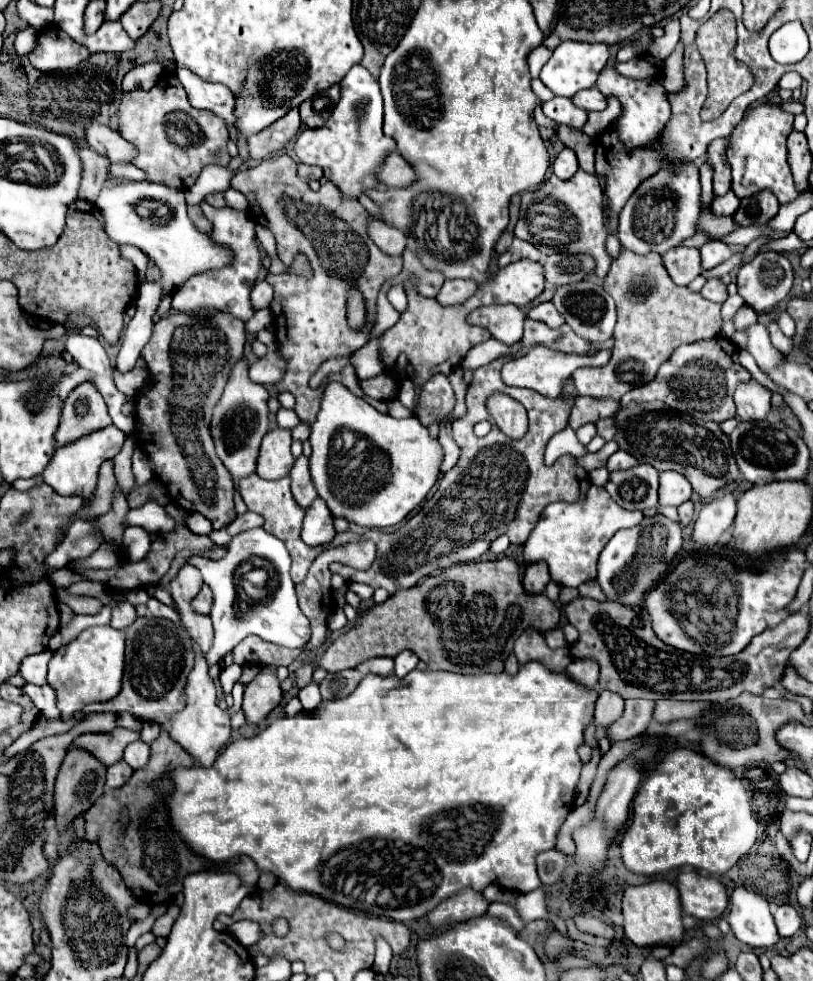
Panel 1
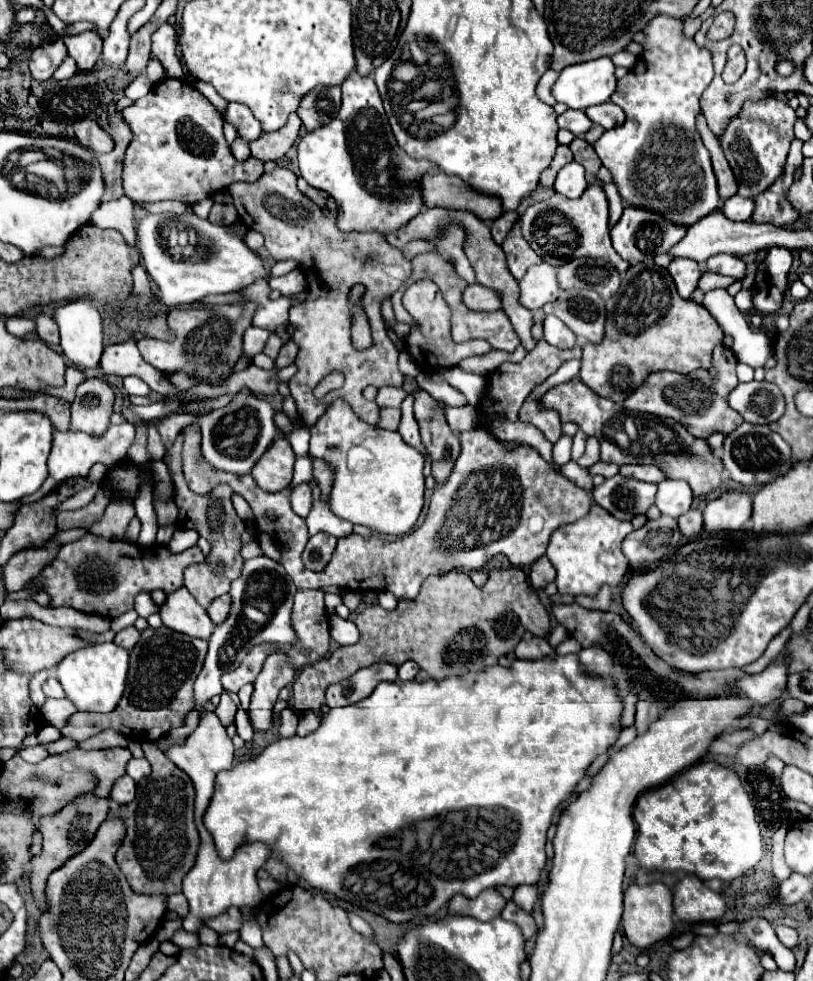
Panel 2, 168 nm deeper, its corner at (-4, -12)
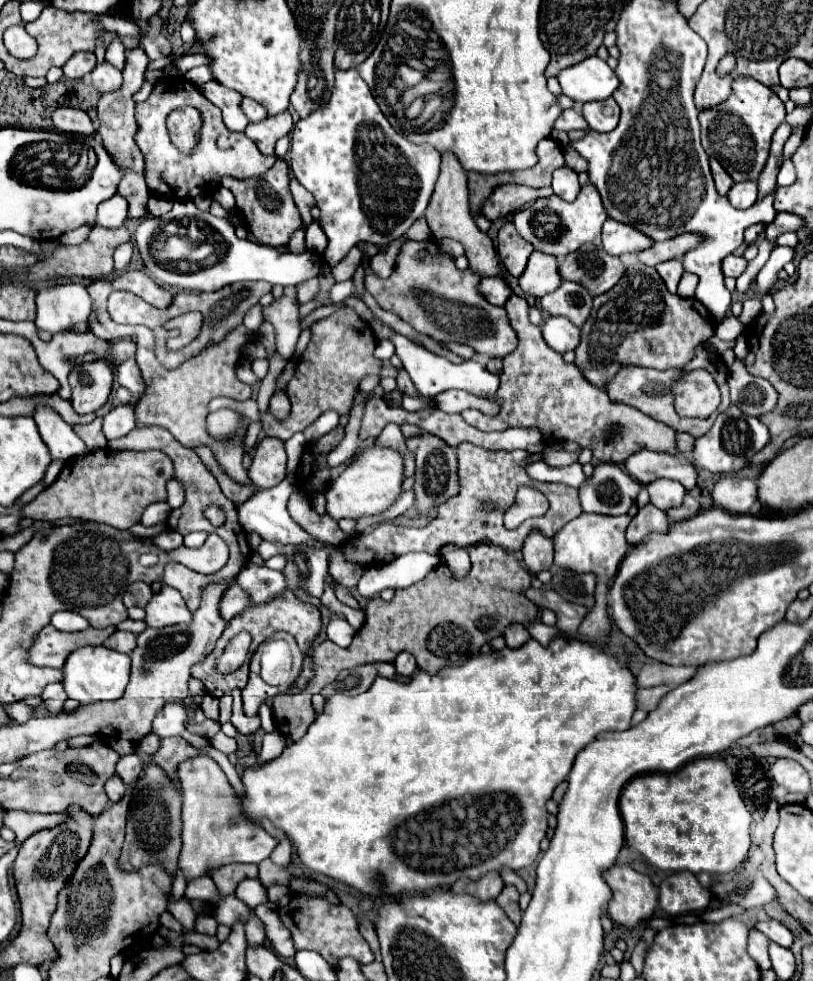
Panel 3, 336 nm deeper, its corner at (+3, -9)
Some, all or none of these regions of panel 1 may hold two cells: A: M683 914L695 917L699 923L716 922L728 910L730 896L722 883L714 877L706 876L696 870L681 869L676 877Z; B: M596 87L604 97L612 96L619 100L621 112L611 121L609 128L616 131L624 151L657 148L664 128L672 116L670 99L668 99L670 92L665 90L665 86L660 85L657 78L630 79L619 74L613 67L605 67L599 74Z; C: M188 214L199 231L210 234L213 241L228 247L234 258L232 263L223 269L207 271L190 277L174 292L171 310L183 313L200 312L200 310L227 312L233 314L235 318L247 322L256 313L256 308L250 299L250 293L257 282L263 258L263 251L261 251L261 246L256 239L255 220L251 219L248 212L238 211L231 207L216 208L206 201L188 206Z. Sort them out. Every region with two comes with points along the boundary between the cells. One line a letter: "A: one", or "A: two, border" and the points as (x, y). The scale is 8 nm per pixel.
A: one
B: one
C: two, border (200, 204), (199, 207), (202, 213), (211, 223), (212, 230), (210, 234)

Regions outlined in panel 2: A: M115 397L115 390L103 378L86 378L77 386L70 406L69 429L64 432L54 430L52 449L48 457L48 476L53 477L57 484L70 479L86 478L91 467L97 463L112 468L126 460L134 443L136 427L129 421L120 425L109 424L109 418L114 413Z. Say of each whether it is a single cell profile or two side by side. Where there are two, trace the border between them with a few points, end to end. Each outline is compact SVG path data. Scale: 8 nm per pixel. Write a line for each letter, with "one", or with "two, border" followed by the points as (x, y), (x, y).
A: two, border (110, 426), (101, 434), (68, 430)

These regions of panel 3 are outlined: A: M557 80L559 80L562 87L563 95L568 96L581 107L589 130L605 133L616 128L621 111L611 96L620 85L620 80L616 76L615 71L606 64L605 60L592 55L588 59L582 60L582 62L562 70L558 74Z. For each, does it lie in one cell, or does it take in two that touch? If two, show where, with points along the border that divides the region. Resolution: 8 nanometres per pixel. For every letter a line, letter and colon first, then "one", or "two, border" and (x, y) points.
A: two, border (610, 97), (586, 101), (581, 107)

